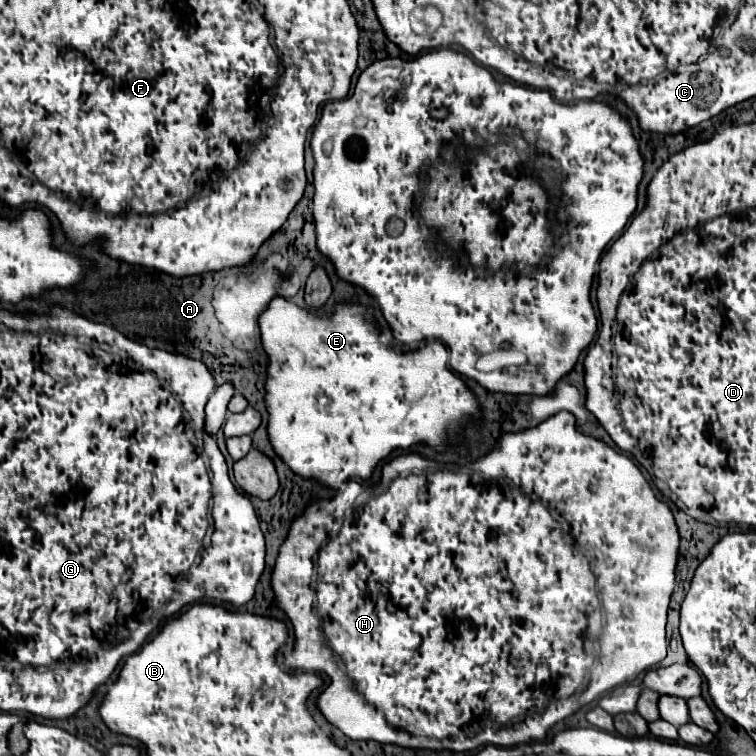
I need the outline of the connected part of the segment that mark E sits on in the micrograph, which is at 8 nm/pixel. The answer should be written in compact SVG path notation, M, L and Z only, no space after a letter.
M274 297L272 303L268 305L268 309L260 315L260 331L262 331L262 345L270 357L270 365L268 365L268 379L266 379L266 405L268 405L268 413L270 413L270 421L268 421L268 435L272 441L272 447L276 449L276 453L282 457L282 461L298 475L302 477L312 477L318 479L322 483L326 483L332 489L340 489L342 483L346 483L352 477L358 479L368 479L372 475L372 469L378 465L378 461L386 459L394 449L408 449L416 443L428 443L430 447L434 447L436 451L444 451L444 445L452 439L452 435L456 433L458 425L464 425L472 415L478 415L478 403L476 397L472 395L472 391L462 383L460 377L456 377L450 367L448 367L448 351L442 343L428 343L426 347L418 349L418 351L408 351L408 353L398 353L390 347L386 347L380 337L378 331L374 329L374 321L372 321L372 313L362 307L362 305L338 305L336 313L326 317L326 315L318 315L314 311L302 309L282 297Z

